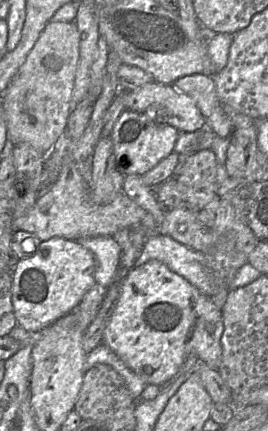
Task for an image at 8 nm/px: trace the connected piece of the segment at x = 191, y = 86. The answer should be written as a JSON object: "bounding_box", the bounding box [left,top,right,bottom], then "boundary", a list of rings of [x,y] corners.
{"bounding_box":[173,74,234,138],"boundary":[[[192,74],[177,79],[173,84],[178,91],[190,96],[205,118],[206,127],[216,135],[229,138],[234,131],[230,114],[220,102],[211,75]]]}

